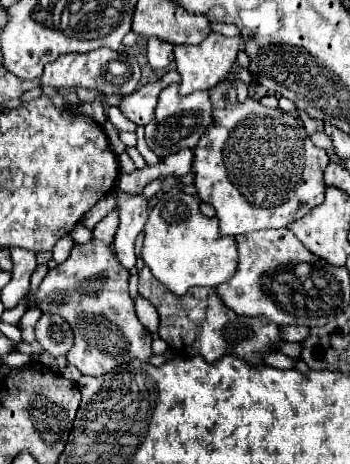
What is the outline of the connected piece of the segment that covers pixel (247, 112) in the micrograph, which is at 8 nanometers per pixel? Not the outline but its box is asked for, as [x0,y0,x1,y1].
[193,77,329,235]

